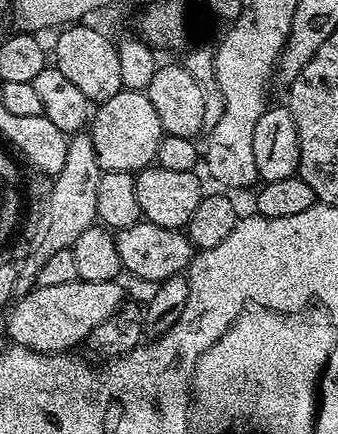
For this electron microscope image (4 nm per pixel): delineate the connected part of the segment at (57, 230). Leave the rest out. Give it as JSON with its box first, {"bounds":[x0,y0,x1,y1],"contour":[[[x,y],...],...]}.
{"bounds":[16,133,100,296],"contour":[[[76,133],[70,136],[65,149],[65,166],[61,169],[61,173],[54,175],[49,183],[51,188],[49,213],[53,218],[47,222],[47,232],[39,238],[39,244],[29,252],[29,257],[25,257],[18,264],[16,296],[28,295],[33,290],[37,285],[35,282],[37,273],[41,273],[45,261],[49,261],[53,253],[69,251],[77,241],[77,237],[85,233],[85,229],[96,226],[97,181],[100,174],[97,149],[93,149],[90,134]]]}

